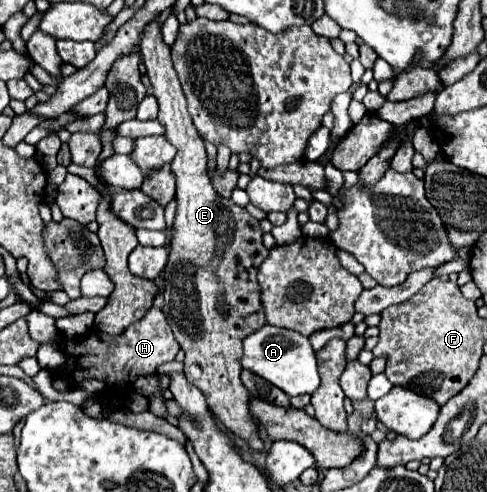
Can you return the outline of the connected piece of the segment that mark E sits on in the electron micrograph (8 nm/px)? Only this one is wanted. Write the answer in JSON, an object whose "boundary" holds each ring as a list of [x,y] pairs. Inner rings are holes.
{"boundary":[[[153,22],[149,30],[145,30],[145,42],[141,42],[143,64],[147,68],[147,76],[151,78],[153,96],[159,102],[159,116],[157,120],[165,126],[165,136],[173,146],[177,146],[177,156],[171,160],[173,174],[177,178],[177,216],[173,224],[173,242],[169,244],[169,262],[163,270],[165,278],[165,292],[163,292],[163,314],[167,324],[171,326],[179,346],[185,352],[185,376],[191,384],[195,384],[205,400],[209,410],[215,418],[237,438],[243,438],[251,450],[263,452],[263,440],[259,438],[257,424],[249,412],[251,394],[243,386],[239,372],[241,372],[241,354],[243,354],[243,340],[261,330],[267,320],[261,304],[261,288],[257,284],[257,268],[267,258],[269,250],[263,246],[263,230],[259,220],[255,220],[243,206],[237,206],[231,200],[217,196],[207,176],[207,154],[197,128],[191,122],[187,112],[187,102],[177,78],[177,72],[171,62],[171,48],[161,40],[161,24]]]}

